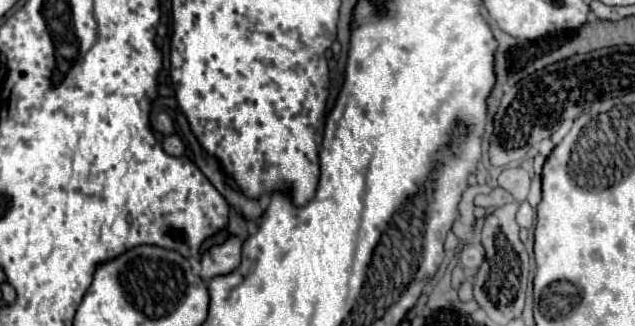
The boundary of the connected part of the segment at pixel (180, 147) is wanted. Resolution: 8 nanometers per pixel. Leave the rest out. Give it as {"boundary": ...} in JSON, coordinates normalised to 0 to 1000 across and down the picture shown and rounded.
{"boundary":[[[282,414],[260,420],[260,426],[257,426],[257,457],[260,457],[260,469],[266,469],[266,475],[272,475],[272,482],[291,475],[291,445],[288,445],[288,433],[282,426]]]}

